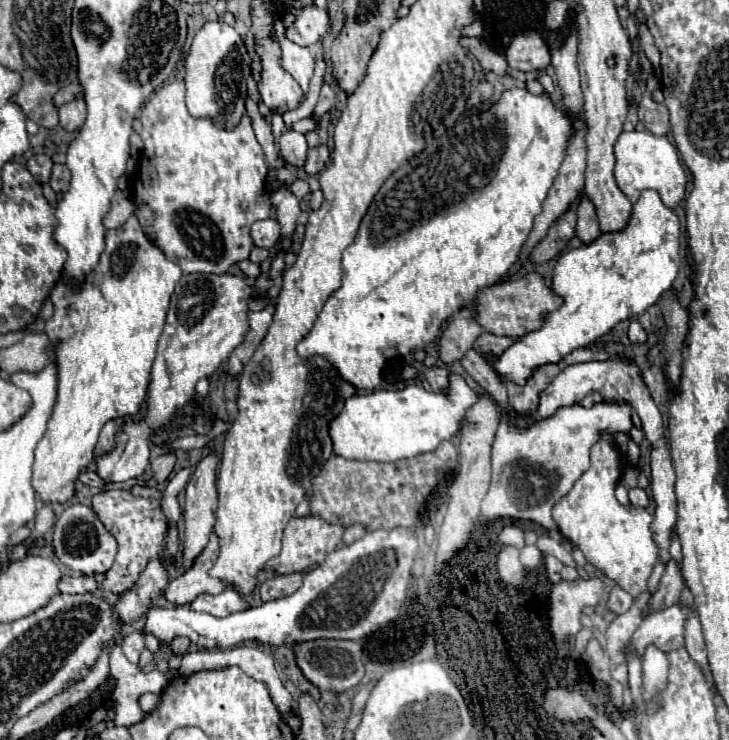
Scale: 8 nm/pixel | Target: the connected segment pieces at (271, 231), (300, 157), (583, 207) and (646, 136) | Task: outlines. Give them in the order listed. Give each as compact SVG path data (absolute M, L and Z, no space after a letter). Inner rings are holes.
M273 218L267 220L259 220L251 226L251 236L255 240L255 246L259 248L273 248L277 238L279 238L279 224Z
M287 130L285 134L279 136L279 148L281 148L281 156L287 164L295 166L295 168L303 168L305 160L307 160L307 140L303 134L295 132L295 130Z
M583 196L581 202L579 202L579 208L577 208L577 228L575 230L577 230L577 238L583 244L591 244L591 242L595 242L601 236L595 208L593 208L593 204L591 204L591 200L587 196Z
M639 130L621 132L615 142L615 158L617 158L615 164L617 186L633 204L637 202L639 194L647 188L657 190L667 208L675 208L683 200L685 184L687 184L685 170L679 162L675 146L665 136L657 138L649 132L639 132Z

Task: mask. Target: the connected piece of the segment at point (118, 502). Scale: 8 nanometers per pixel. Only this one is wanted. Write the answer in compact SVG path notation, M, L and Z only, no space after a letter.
M111 488L111 490L95 494L93 510L119 544L119 554L111 570L105 572L103 586L109 592L123 594L127 588L131 588L131 584L135 584L135 580L139 578L139 572L143 572L143 568L147 566L147 560L151 560L151 556L157 556L161 552L163 536L167 532L167 518L161 510L159 500L137 498L131 492L119 490L119 488Z

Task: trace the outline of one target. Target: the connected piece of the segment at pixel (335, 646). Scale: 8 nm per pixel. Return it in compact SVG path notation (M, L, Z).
M321 638L321 640L295 644L293 652L295 652L295 662L297 662L299 670L303 672L303 676L323 692L343 694L343 692L355 688L365 676L365 668L363 668L363 662L361 662L363 648L361 648L359 642Z

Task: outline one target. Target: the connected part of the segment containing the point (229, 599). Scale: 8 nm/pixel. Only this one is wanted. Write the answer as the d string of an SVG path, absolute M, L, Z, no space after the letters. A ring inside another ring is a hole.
M227 588L225 592L221 592L219 596L199 596L191 602L191 608L197 612L207 612L211 616L229 616L233 612L241 612L241 610L249 610L249 602L235 590Z

